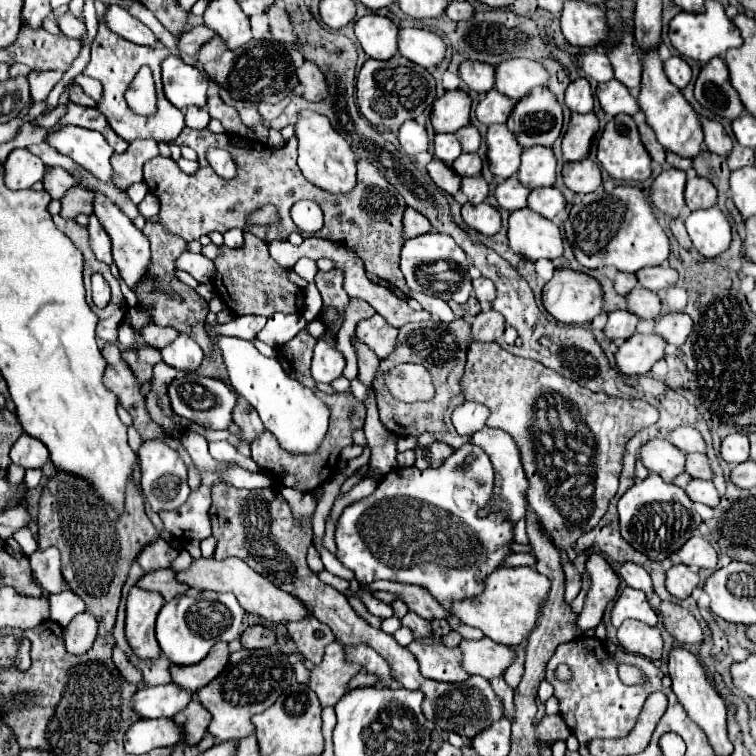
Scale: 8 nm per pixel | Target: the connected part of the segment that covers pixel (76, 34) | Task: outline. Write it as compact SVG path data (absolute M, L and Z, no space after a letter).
M64 14L64 16L58 20L58 26L60 26L60 30L64 32L64 36L68 36L68 38L78 38L78 40L82 40L82 36L86 34L86 24L84 24L84 20L78 20L78 18L72 16L72 14Z

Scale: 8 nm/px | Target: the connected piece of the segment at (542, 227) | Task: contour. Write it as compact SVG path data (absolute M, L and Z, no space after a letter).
M530 208L512 212L508 222L508 244L522 258L536 262L540 258L554 260L562 256L562 236L554 222Z

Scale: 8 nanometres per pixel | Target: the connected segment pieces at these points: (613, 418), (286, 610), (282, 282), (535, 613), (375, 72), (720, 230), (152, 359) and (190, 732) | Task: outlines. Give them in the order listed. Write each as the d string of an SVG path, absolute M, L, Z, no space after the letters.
M474 342L468 350L466 372L462 376L462 390L466 400L480 402L490 410L488 426L508 432L520 446L522 464L530 482L528 504L538 518L540 530L560 550L562 562L568 562L568 550L574 550L580 536L592 530L604 516L608 502L618 490L618 476L622 470L624 444L642 428L658 420L658 410L644 400L612 398L608 394L592 392L554 370L548 370L536 360L524 360L502 350L496 342Z
M196 558L192 562L192 566L184 572L178 572L176 578L184 584L188 584L190 588L196 590L214 590L214 592L232 592L236 596L236 600L240 602L240 606L250 612L250 614L258 614L270 622L288 622L288 620L302 620L308 616L308 610L304 608L304 604L300 604L300 600L296 600L294 596L286 594L284 590L276 588L270 580L266 580L264 576L260 576L258 572L254 572L246 562L242 562L240 558L224 558L224 560L216 560L216 558Z
M244 234L244 246L232 250L228 246L220 246L220 254L214 258L216 274L213 279L220 298L226 306L242 316L242 314L260 314L272 316L274 312L298 312L298 294L300 288L288 282L284 270L270 258L266 242L252 234Z
M500 566L484 578L482 588L484 590L472 598L452 602L450 614L456 616L462 624L480 628L484 636L492 638L494 642L512 646L512 644L520 644L536 626L536 620L540 616L540 604L550 590L550 582L548 578L544 578L534 568L528 566L524 568Z
M394 56L386 62L366 60L356 78L356 98L362 116L378 132L398 132L406 120L416 120L436 100L434 78L408 58Z
M718 206L690 212L684 224L694 248L704 258L714 258L722 254L732 242L732 226Z
M142 346L142 348L136 348L136 350L126 350L122 354L124 362L128 362L132 374L136 374L136 380L140 384L148 382L152 378L152 366L156 362L160 362L160 350L152 348L152 346Z
M194 694L192 702L182 712L178 712L172 720L182 726L184 742L188 746L196 746L202 740L202 736L204 736L204 732L206 732L206 728L210 724L210 718L212 718L210 712L198 702L198 698Z

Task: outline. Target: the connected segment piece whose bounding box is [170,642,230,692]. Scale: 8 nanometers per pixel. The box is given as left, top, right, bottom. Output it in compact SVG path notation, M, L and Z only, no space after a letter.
M218 642L218 644L212 646L212 650L204 658L204 662L198 662L196 666L176 666L176 664L172 664L170 666L172 682L178 684L184 690L196 692L202 686L206 686L208 682L212 682L222 672L222 668L228 662L228 656L230 656L228 644Z

